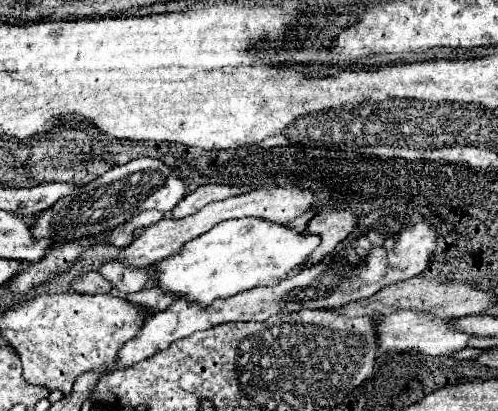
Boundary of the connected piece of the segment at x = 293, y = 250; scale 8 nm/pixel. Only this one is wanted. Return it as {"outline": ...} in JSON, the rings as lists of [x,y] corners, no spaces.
{"outline":[[[243,217],[221,221],[201,237],[183,245],[179,253],[159,261],[157,285],[179,297],[195,299],[199,305],[209,305],[217,297],[233,297],[255,285],[269,287],[279,279],[297,273],[309,255],[319,245],[319,235],[299,233],[283,223]]]}

